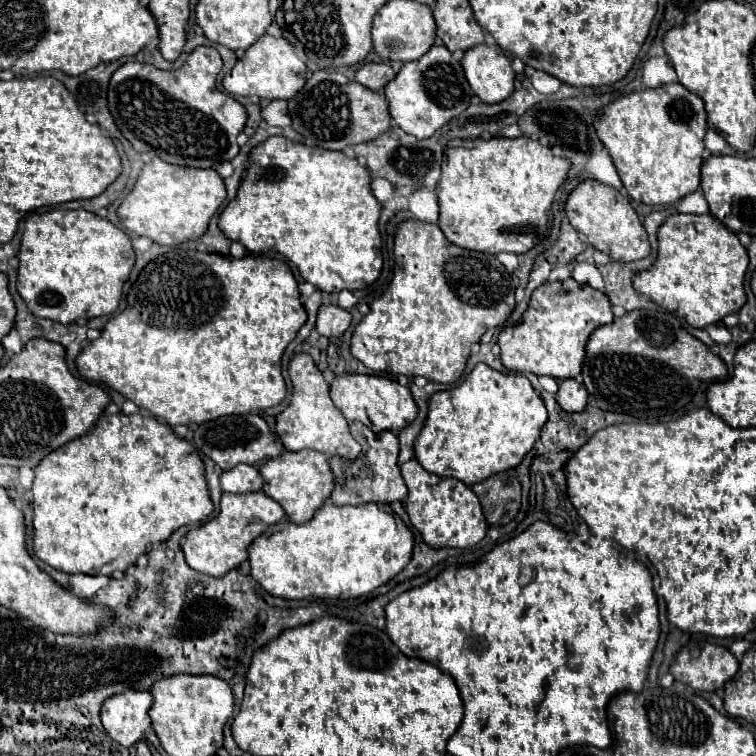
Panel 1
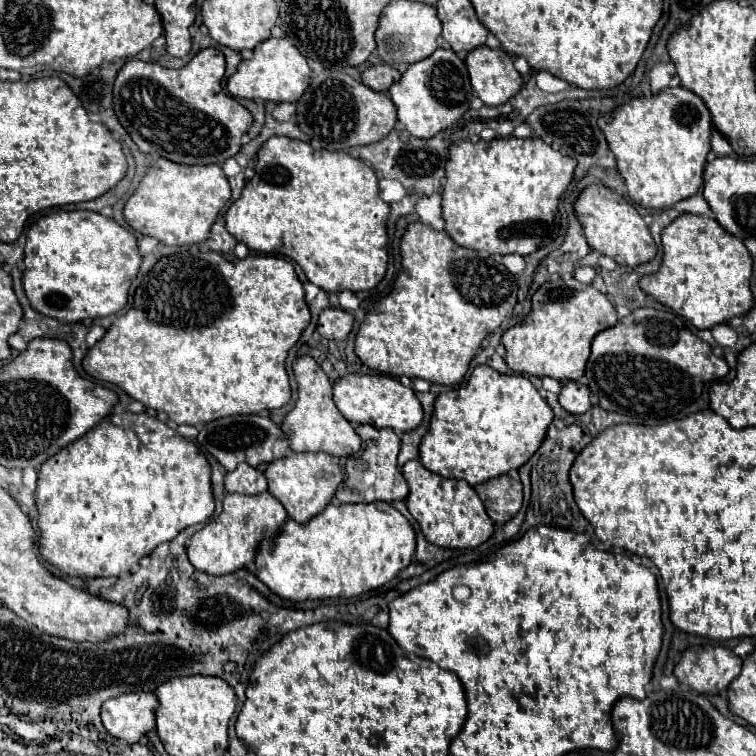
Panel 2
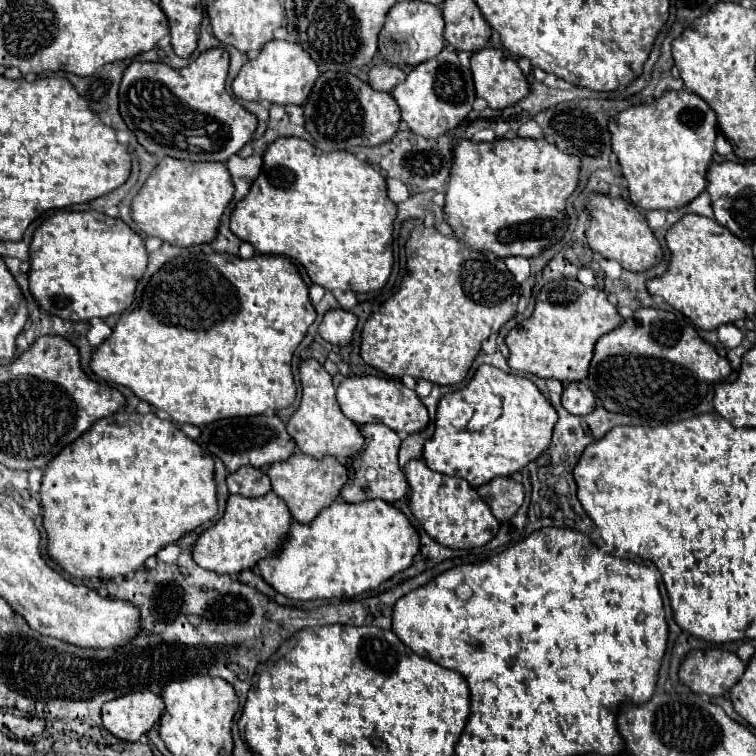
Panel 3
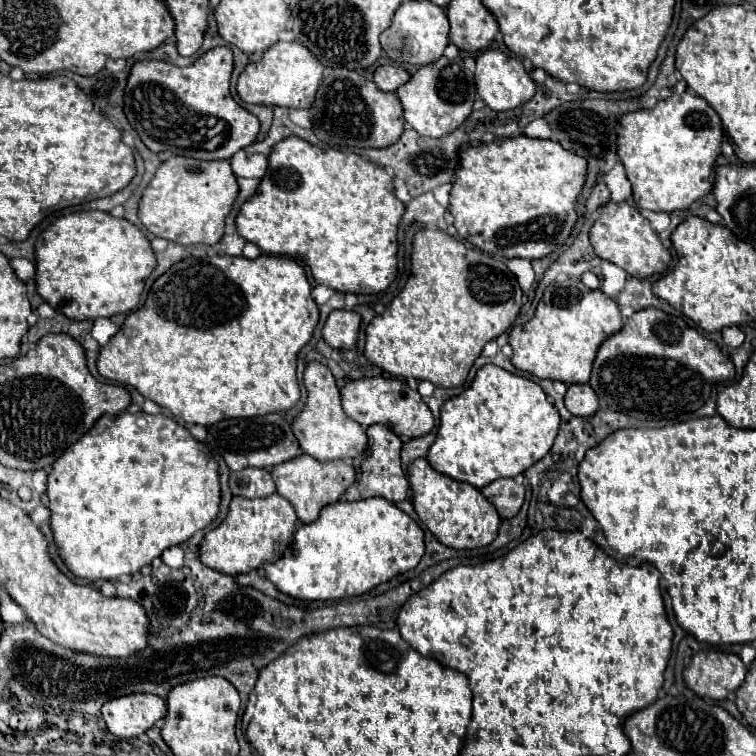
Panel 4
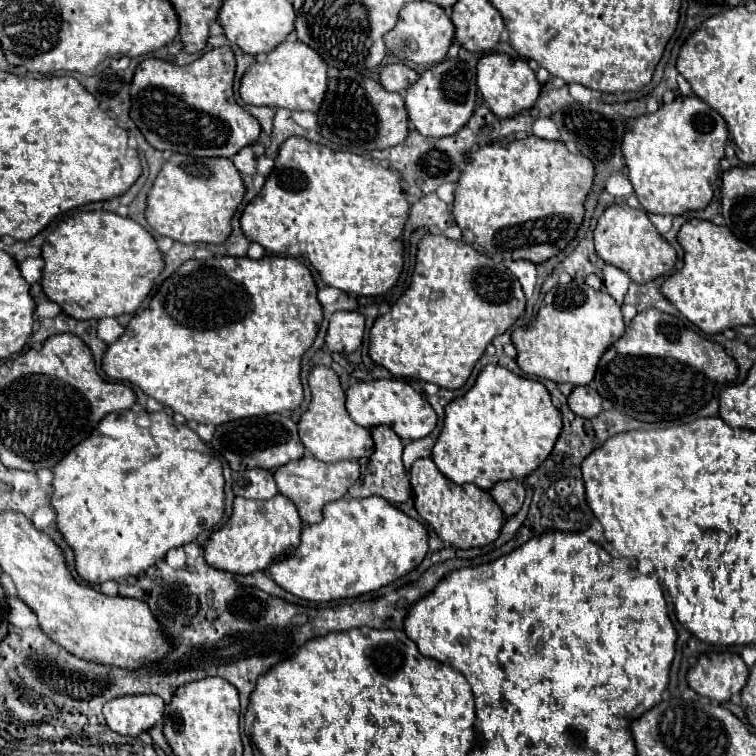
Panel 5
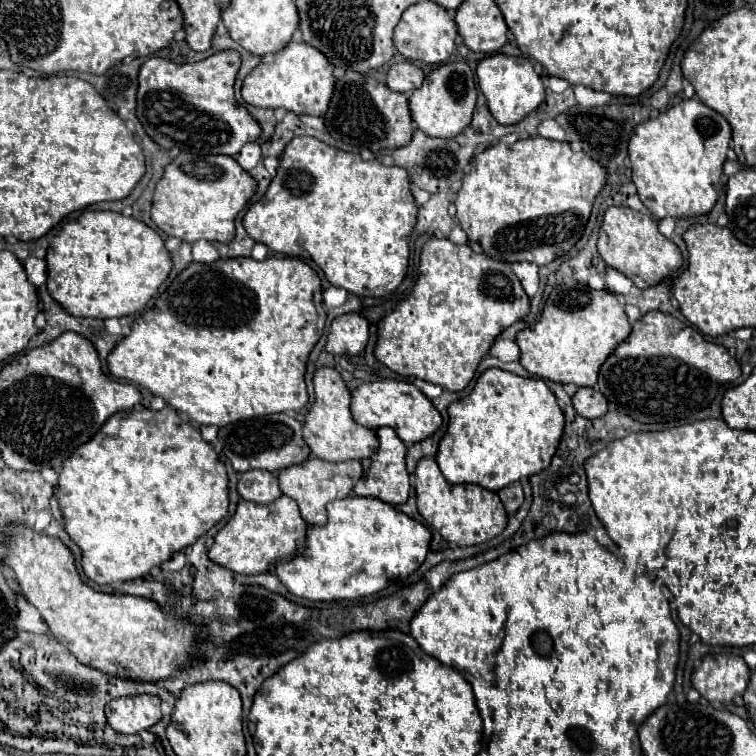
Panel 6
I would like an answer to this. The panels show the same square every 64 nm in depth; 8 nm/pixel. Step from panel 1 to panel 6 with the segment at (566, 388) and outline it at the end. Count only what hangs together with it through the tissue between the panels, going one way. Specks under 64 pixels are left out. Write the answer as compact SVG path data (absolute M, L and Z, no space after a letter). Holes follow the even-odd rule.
M578 388L572 402L576 412L584 418L600 418L608 412L608 400L604 400L604 394L596 388Z

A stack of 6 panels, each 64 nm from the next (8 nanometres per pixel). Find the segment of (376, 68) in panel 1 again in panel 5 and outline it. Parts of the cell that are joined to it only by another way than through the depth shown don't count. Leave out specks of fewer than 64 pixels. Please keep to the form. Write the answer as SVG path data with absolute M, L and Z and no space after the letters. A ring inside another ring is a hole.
M390 64L380 70L380 84L388 92L402 92L410 88L418 78L418 72L408 68L406 64Z

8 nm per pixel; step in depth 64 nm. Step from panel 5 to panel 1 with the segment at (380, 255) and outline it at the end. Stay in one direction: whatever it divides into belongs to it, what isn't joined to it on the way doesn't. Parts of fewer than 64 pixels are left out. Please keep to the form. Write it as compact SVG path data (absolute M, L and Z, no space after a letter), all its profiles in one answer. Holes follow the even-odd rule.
M270 136L266 142L258 144L256 148L252 148L250 158L248 158L248 168L246 174L242 178L242 184L238 188L238 196L234 200L228 202L228 206L224 208L224 212L220 214L220 230L230 238L230 240L238 240L240 244L246 246L246 250L254 252L254 254L266 254L270 250L280 252L282 256L286 256L290 262L294 262L298 266L298 270L302 272L304 280L314 284L318 290L322 292L340 292L340 290L362 290L366 286L370 286L382 272L382 236L378 230L378 220L380 220L380 212L382 212L382 204L374 198L372 188L370 188L370 172L366 166L360 166L356 158L348 158L342 152L334 152L334 150L320 150L320 148L310 148L306 144L282 138L282 136Z

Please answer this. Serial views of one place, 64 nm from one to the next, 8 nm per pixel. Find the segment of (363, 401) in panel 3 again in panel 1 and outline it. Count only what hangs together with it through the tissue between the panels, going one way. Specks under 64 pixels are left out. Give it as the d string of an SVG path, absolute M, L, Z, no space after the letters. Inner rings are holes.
M342 374L336 376L330 386L330 396L336 408L344 414L348 422L362 422L374 432L400 432L410 426L418 416L418 406L412 398L410 388L400 386L388 376L366 376L366 374Z

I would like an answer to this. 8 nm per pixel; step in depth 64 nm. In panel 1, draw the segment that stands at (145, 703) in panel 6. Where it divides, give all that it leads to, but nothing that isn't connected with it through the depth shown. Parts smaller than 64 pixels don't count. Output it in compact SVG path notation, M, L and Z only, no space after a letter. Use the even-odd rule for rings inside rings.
M128 690L104 700L102 726L106 728L108 736L122 746L132 746L142 740L146 730L152 728L152 720L148 716L152 702L150 692L136 690Z

